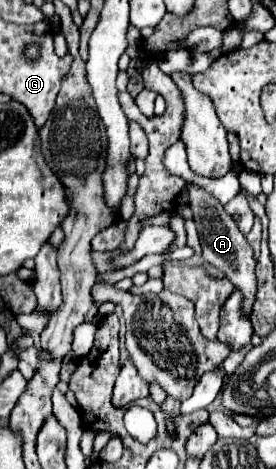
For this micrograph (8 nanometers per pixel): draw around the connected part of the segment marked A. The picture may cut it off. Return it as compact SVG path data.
M190 184L188 196L190 196L190 208L194 212L194 222L196 222L198 234L200 234L202 258L208 264L216 266L236 286L236 290L242 292L242 312L246 316L250 316L252 306L254 306L254 298L256 298L256 292L258 292L258 280L256 280L256 274L254 274L256 258L254 258L252 248L248 246L244 234L238 230L236 222L224 212L222 204L216 198L210 198L210 194L206 194L196 184Z

